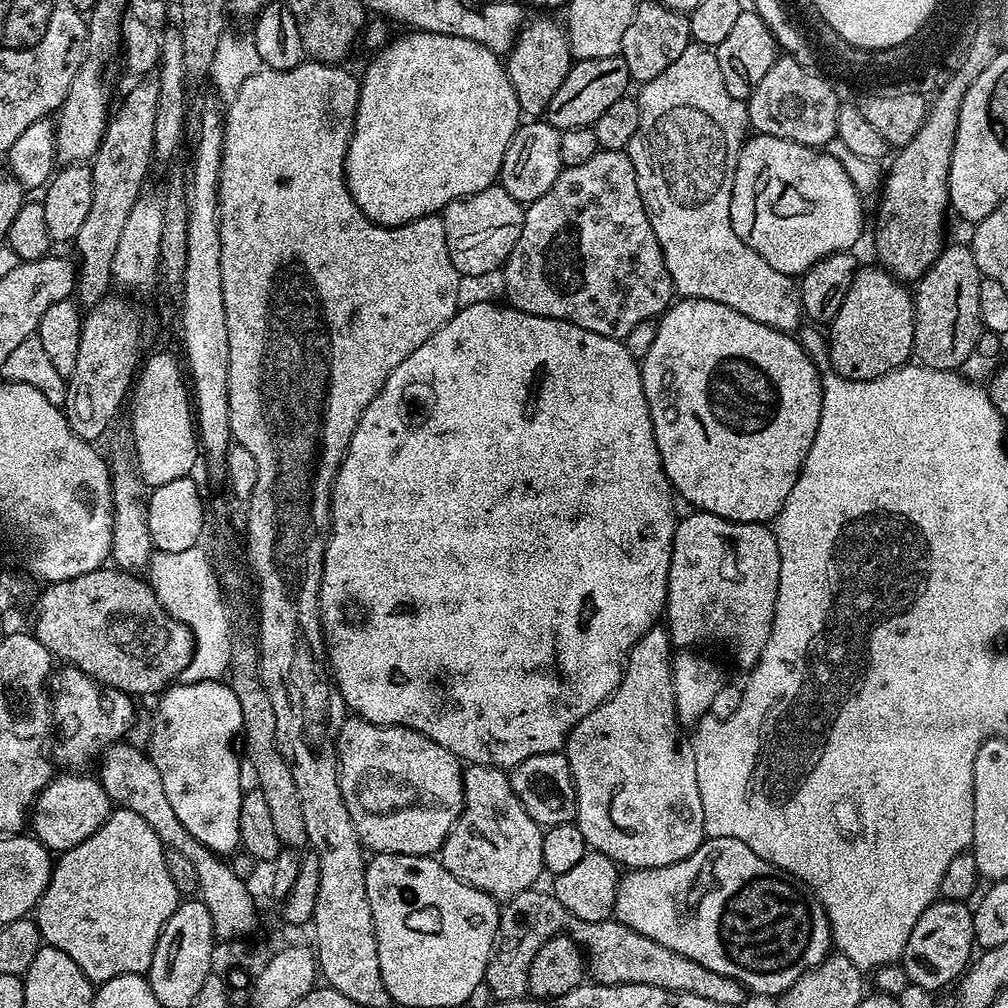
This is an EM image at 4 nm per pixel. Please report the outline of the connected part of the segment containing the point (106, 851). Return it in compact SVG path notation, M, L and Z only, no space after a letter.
M116 808L90 838L78 842L68 852L59 853L53 863L50 882L34 909L41 941L47 947L62 950L96 986L122 974L147 973L160 932L178 903L174 882L166 874L165 851L158 834L146 826L146 818L138 818L134 810Z

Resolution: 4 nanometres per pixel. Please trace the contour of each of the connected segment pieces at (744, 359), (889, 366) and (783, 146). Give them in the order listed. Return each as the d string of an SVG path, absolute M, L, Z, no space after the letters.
M680 298L669 307L668 311L659 317L656 325L656 337L654 343L650 346L650 350L644 355L644 359L639 361L640 373L642 374L642 386L646 394L646 402L650 406L650 418L654 426L654 438L658 446L658 454L662 458L662 466L664 472L668 476L668 480L673 489L682 498L686 498L692 503L693 509L701 512L709 512L717 515L718 518L733 520L735 523L756 523L767 525L769 522L775 521L776 516L782 510L782 506L786 502L786 498L790 498L790 490L794 490L794 482L800 477L800 468L804 465L806 454L810 450L810 442L814 442L814 434L818 434L818 418L822 414L822 394L824 393L824 382L822 379L821 369L816 369L814 361L808 357L808 352L802 345L796 341L797 337L792 334L777 331L776 328L770 328L760 322L754 322L752 318L746 318L746 314L738 314L738 310L730 310L730 306L722 306L722 302L710 302L706 298Z
M857 267L854 274L854 282L850 282L850 290L846 290L846 299L842 307L832 320L828 332L828 360L831 371L837 377L849 382L863 382L873 380L879 376L885 376L890 370L901 368L909 363L913 355L912 343L914 342L914 296L908 292L903 283L897 280L890 272L884 271L883 267L876 268Z
M752 134L740 147L734 186L730 198L730 218L734 234L757 252L774 270L793 278L804 275L814 262L835 252L855 249L864 228L864 208L860 205L861 193L850 182L846 170L827 150L807 148L805 144L790 142L773 136Z

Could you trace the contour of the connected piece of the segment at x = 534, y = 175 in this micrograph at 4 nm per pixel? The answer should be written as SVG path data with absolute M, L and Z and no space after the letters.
M544 118L521 123L516 129L514 138L502 158L498 184L521 206L534 203L538 198L542 198L542 194L546 194L546 190L550 190L550 186L554 186L561 168L564 167L559 146L560 134L561 129Z

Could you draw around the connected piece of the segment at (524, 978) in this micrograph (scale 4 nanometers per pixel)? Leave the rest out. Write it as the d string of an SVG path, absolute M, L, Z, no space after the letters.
M536 891L518 894L501 907L498 930L494 934L494 946L484 975L484 984L492 991L493 1001L521 999L522 994L528 992L528 967L534 954L538 954L550 938L563 935L580 945L587 975L597 984L658 986L668 992L710 998L710 1002L722 1002L725 1006L740 1004L746 997L746 990L734 978L714 974L714 970L706 970L706 966L698 966L698 962L682 954L674 954L674 950L666 950L666 946L630 930L615 918L602 922L574 918L574 914L570 914L570 910L566 910L551 891Z

